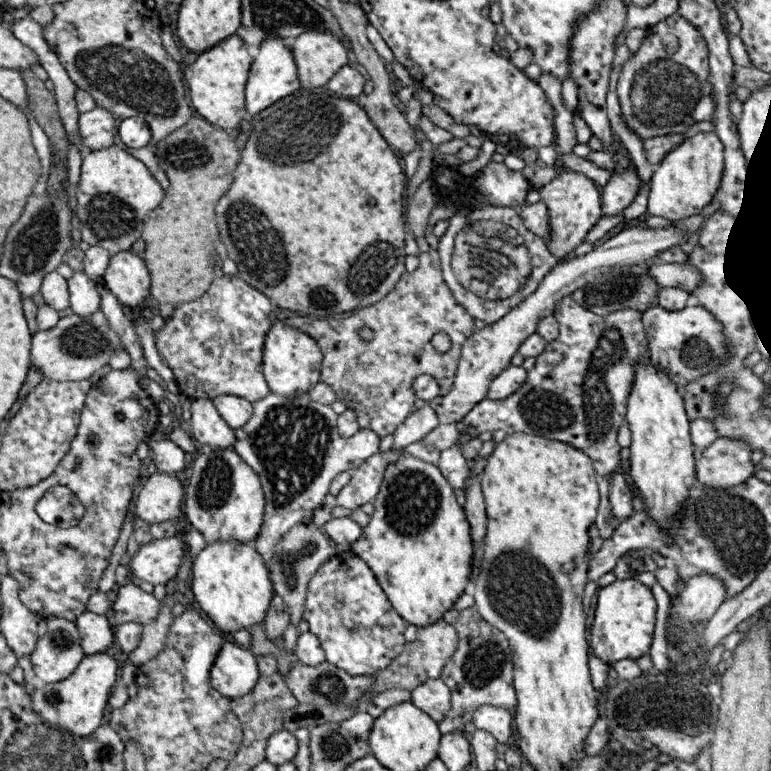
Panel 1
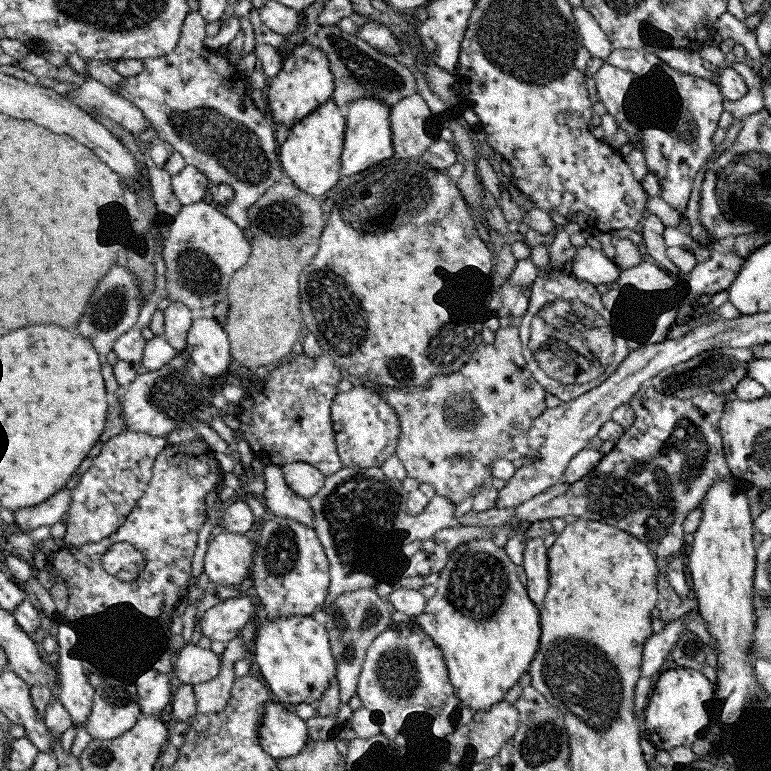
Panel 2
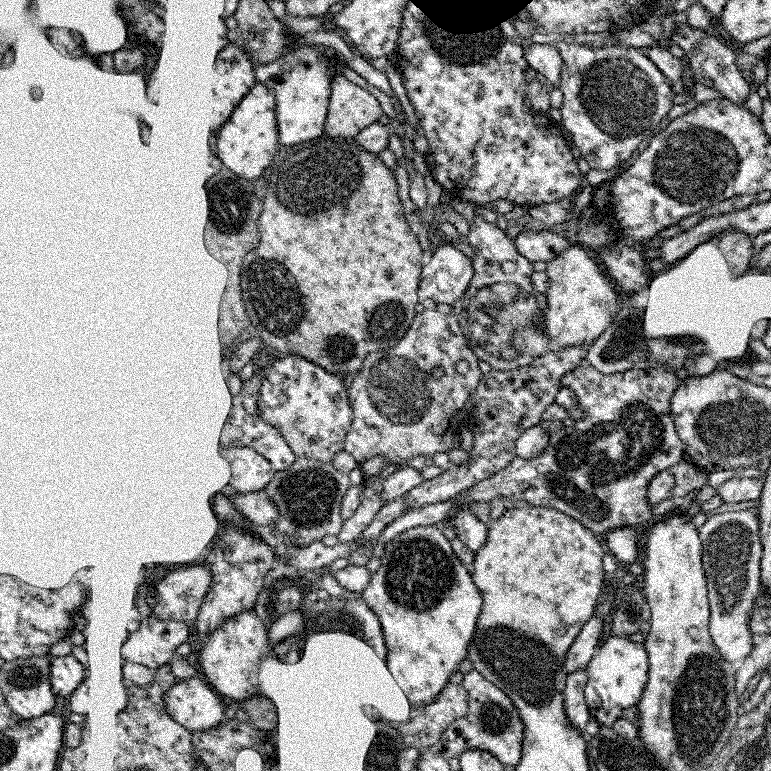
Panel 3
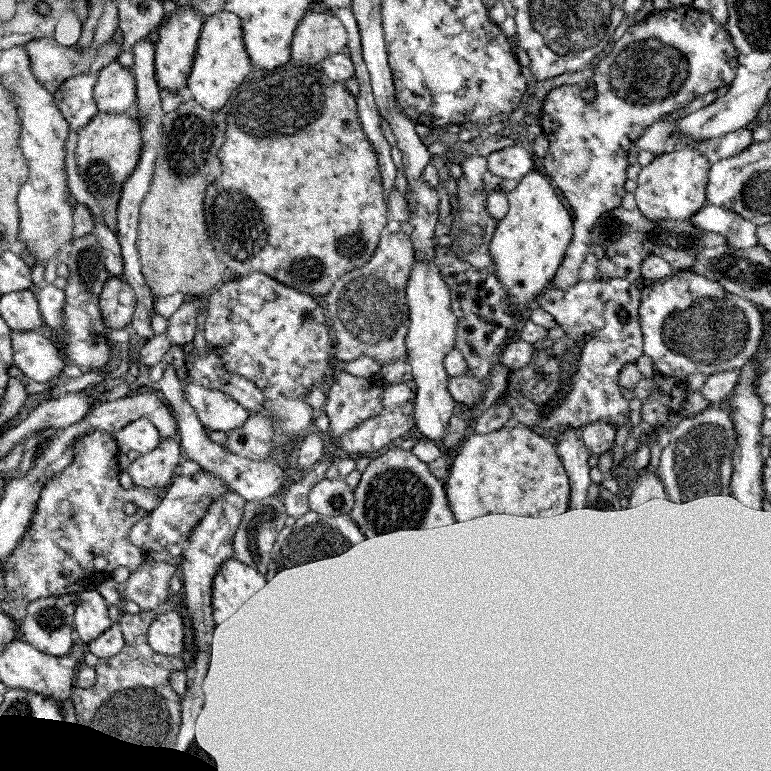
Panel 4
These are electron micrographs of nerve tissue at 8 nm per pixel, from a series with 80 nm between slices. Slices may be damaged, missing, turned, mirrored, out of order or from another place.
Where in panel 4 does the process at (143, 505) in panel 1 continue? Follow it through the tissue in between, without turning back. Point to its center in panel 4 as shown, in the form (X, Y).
(153, 470)

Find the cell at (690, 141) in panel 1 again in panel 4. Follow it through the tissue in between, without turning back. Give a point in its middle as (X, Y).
(674, 187)

